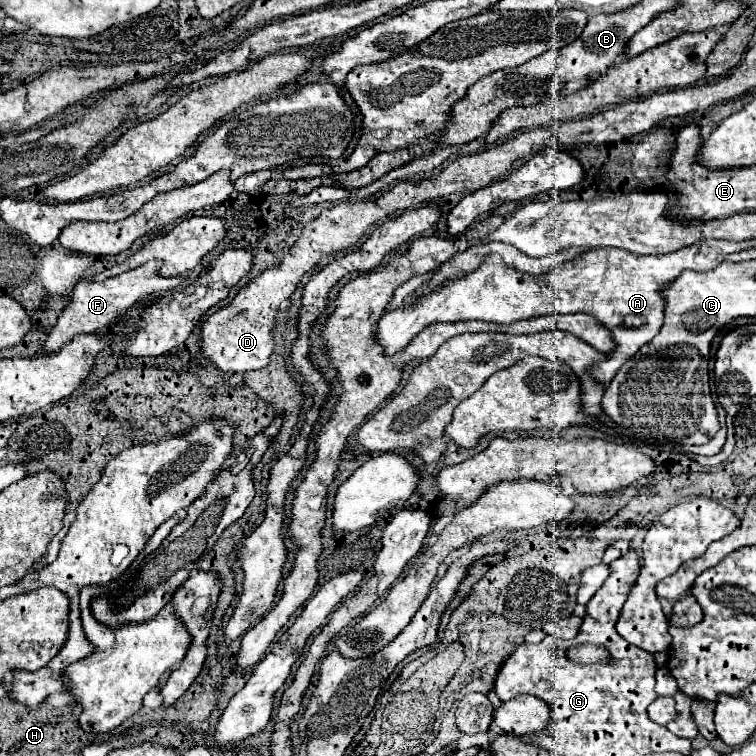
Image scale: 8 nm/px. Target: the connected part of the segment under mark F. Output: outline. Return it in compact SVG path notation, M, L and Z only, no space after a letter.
M151 260L151 262L147 262L135 270L123 272L123 274L107 278L103 282L79 280L75 290L73 290L73 302L61 312L57 326L49 332L47 344L43 346L43 350L45 352L59 352L67 342L73 340L73 336L85 334L85 332L95 332L95 330L109 326L111 322L119 320L131 306L135 306L137 302L141 302L149 294L173 290L173 288L183 284L183 280L185 280L183 276L171 276L171 278L161 276L161 266L163 266L161 260Z

